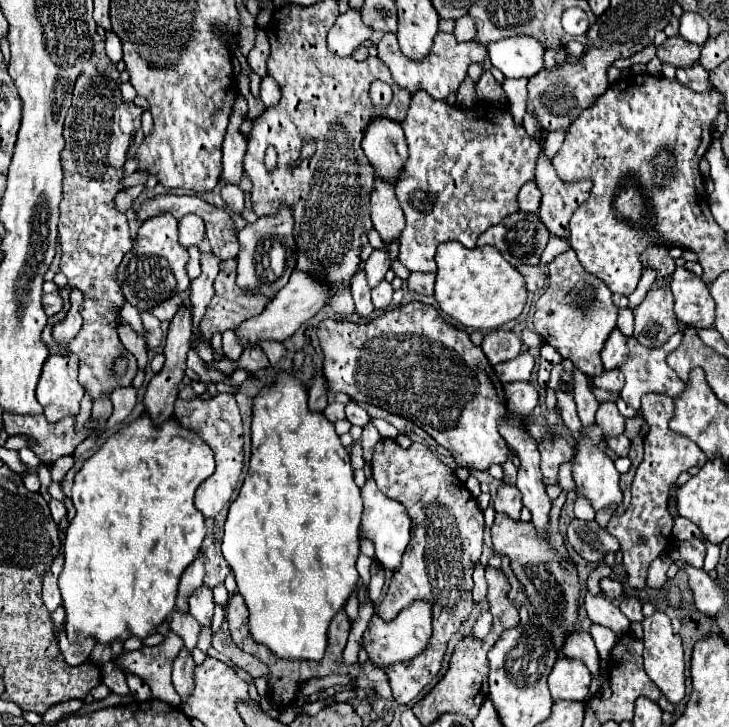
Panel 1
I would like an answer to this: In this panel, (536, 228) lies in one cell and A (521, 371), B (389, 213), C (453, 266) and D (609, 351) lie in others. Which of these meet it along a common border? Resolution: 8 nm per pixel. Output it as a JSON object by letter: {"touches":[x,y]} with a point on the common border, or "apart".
{"A":"apart","B":"apart","C":{"touches":[499,252]},"D":"apart"}

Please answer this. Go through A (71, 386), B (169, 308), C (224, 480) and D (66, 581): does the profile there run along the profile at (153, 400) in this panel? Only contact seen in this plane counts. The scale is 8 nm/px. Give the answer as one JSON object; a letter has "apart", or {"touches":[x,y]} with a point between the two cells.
{"A":"apart","B":{"touches":[177,309]},"C":{"touches":[173,405]},"D":{"touches":[154,422]}}

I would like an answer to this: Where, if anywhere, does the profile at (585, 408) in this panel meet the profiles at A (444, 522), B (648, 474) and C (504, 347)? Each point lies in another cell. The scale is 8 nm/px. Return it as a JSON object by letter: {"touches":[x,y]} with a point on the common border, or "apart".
{"A":"apart","B":"apart","C":"apart"}

